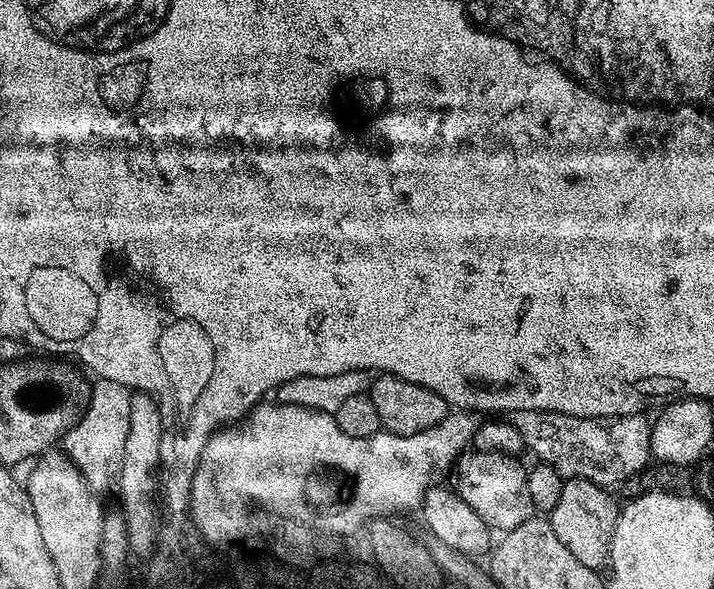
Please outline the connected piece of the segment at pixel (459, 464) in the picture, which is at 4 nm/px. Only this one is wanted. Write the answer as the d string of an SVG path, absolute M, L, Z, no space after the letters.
M469 450L456 462L454 487L463 500L470 502L478 518L488 523L489 529L500 528L501 533L511 532L533 515L534 509L528 493L528 474L525 465L520 463L517 457L508 456L505 452L487 450Z

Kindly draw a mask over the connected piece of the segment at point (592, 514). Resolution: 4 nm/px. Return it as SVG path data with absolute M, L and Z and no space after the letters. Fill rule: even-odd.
M565 479L562 495L558 497L558 506L550 513L554 526L554 534L566 545L566 550L582 562L582 566L590 566L597 570L609 563L612 555L612 535L618 515L618 504L612 501L607 487L596 484L592 480Z

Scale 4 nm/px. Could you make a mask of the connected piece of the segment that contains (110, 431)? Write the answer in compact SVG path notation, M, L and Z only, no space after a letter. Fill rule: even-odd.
M100 377L92 383L85 412L64 434L62 450L83 474L89 488L99 492L108 489L119 477L125 454L126 436L130 428L130 400L133 391L124 383Z

